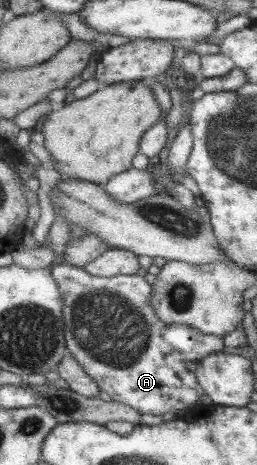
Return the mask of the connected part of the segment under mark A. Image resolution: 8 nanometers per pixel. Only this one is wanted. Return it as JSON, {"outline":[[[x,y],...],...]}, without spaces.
{"outline":[[[58,261],[52,266],[53,276],[56,277],[57,284],[60,285],[61,296],[64,297],[64,321],[65,334],[68,341],[69,350],[74,357],[81,363],[86,372],[97,382],[102,392],[108,393],[113,401],[119,401],[136,408],[141,414],[167,414],[167,412],[177,412],[177,410],[185,410],[189,406],[193,406],[197,400],[204,395],[204,389],[200,387],[196,381],[196,368],[200,364],[200,360],[213,353],[219,353],[223,348],[222,337],[213,336],[199,332],[197,329],[187,324],[165,324],[163,320],[157,316],[156,309],[152,305],[153,287],[143,276],[134,275],[117,275],[114,277],[93,276],[93,273],[87,272],[84,268],[77,268],[72,264]]]}

